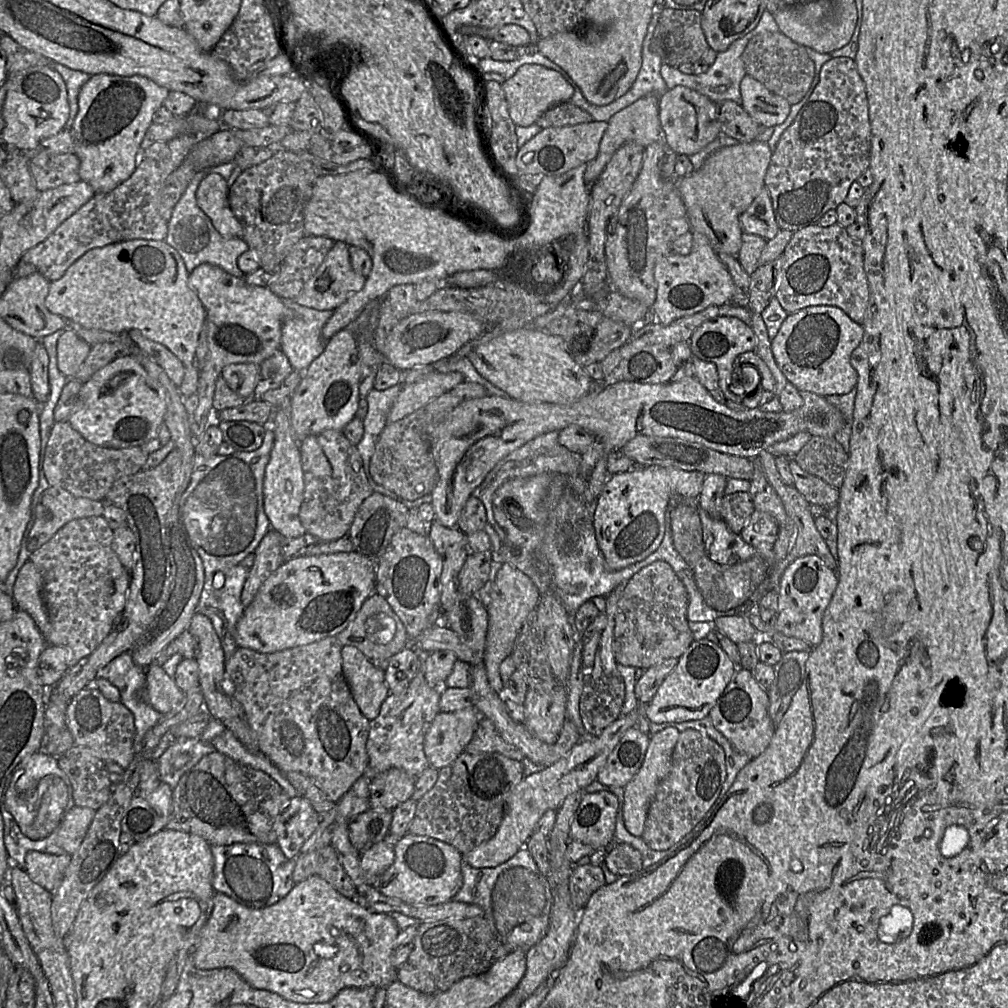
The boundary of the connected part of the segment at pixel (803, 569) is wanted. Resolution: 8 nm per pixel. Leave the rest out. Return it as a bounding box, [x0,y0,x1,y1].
[775,555,838,646]

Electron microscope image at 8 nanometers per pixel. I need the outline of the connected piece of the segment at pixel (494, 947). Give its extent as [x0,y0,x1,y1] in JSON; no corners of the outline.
[396,917,511,994]

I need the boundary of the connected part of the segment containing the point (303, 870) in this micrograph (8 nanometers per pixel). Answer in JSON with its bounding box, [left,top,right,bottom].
[294,845,357,900]

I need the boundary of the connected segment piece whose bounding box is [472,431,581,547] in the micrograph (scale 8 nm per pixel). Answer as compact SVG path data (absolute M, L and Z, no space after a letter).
M558 431L549 432L543 435L539 435L523 445L522 447L514 450L513 452L502 458L493 469L486 475L483 482L473 491L472 496L478 498L484 503L487 514L487 522L497 532L500 540L501 547L505 542L505 532L496 523L492 510L493 495L495 491L506 480L511 478L524 478L535 476L538 474L562 474L564 476L570 476L572 474L579 474L581 464L581 454L571 452L558 443Z

